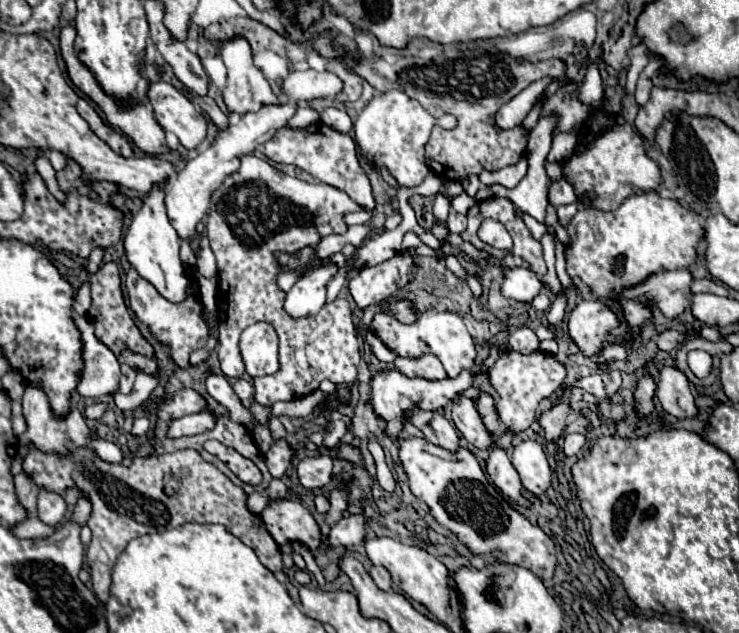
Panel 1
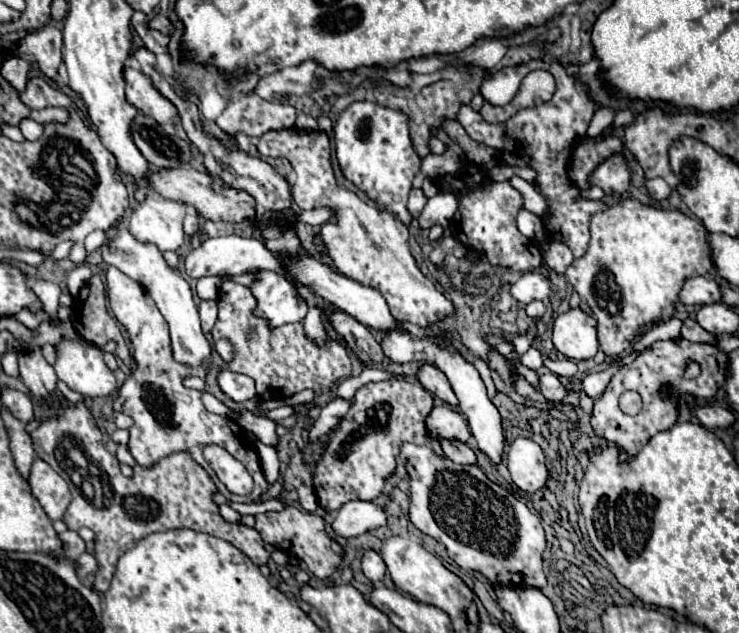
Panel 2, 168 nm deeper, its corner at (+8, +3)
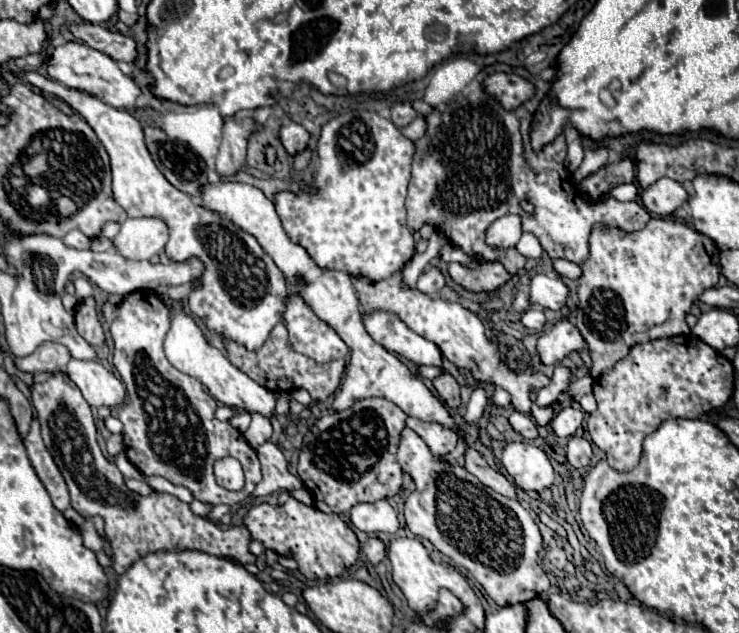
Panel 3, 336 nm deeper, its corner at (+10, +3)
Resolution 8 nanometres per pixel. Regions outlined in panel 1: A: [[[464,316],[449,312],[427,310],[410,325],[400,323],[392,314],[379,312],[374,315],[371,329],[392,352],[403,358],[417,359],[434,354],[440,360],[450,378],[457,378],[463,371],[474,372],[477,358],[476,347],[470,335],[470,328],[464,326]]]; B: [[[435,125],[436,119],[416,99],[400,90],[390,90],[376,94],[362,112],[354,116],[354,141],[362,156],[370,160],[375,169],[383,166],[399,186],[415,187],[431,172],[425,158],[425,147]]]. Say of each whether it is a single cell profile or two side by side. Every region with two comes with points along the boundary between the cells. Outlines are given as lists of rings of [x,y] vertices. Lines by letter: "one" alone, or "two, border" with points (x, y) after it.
A: one
B: one

